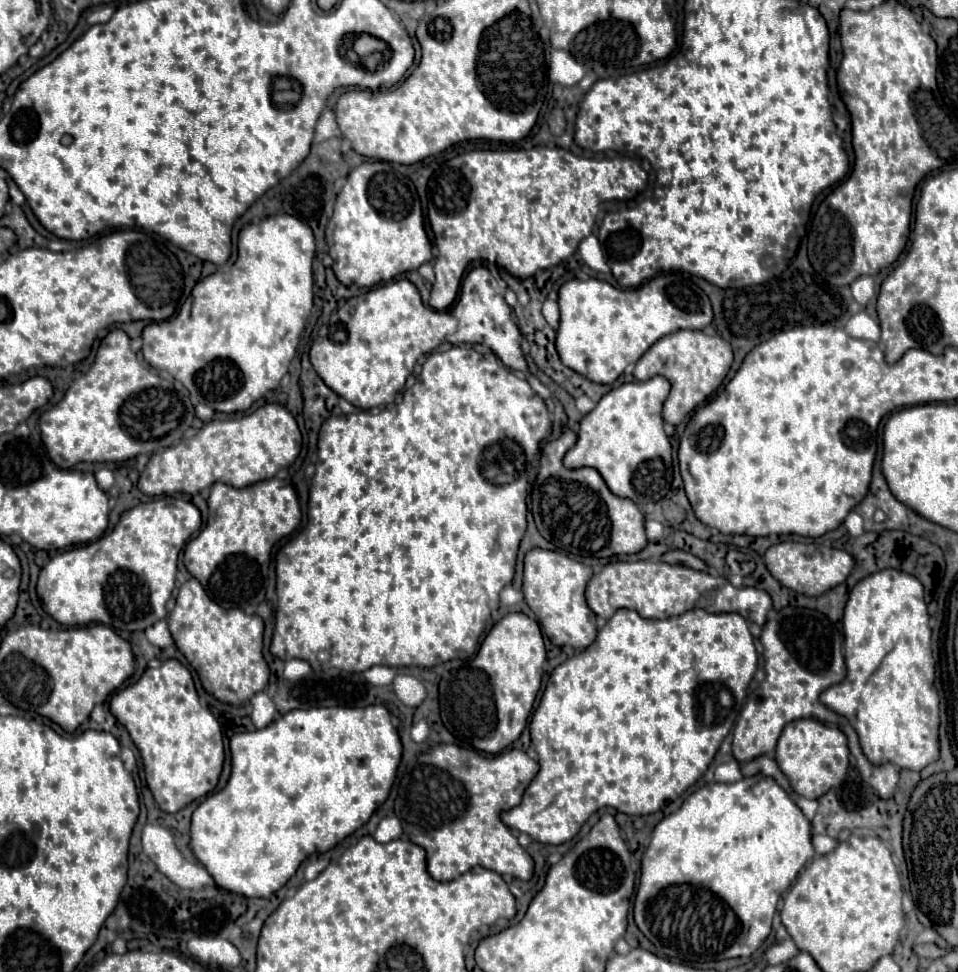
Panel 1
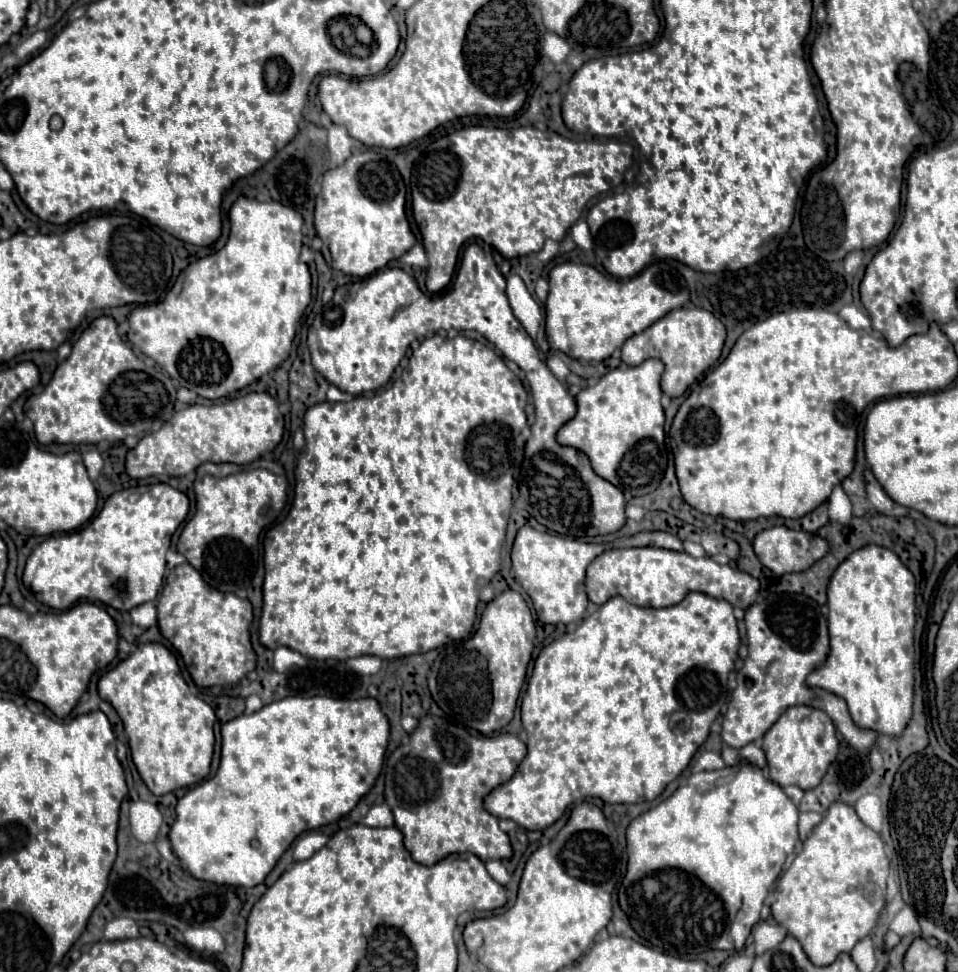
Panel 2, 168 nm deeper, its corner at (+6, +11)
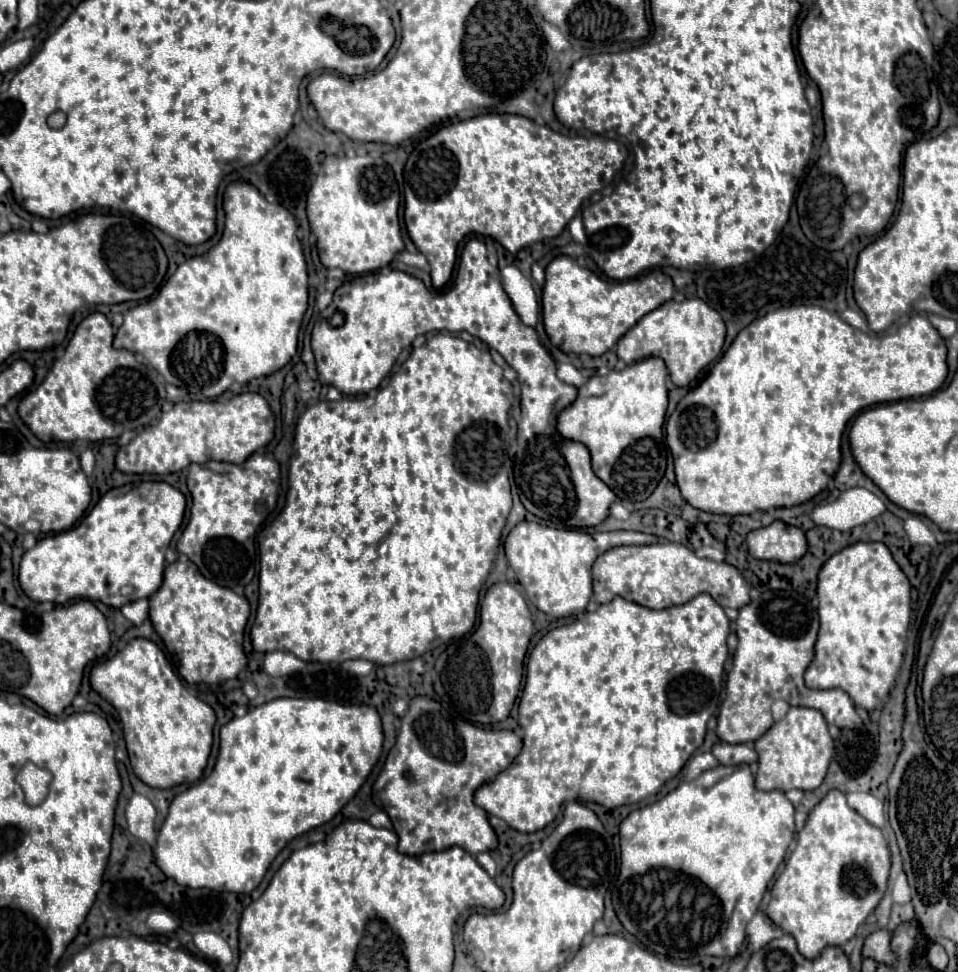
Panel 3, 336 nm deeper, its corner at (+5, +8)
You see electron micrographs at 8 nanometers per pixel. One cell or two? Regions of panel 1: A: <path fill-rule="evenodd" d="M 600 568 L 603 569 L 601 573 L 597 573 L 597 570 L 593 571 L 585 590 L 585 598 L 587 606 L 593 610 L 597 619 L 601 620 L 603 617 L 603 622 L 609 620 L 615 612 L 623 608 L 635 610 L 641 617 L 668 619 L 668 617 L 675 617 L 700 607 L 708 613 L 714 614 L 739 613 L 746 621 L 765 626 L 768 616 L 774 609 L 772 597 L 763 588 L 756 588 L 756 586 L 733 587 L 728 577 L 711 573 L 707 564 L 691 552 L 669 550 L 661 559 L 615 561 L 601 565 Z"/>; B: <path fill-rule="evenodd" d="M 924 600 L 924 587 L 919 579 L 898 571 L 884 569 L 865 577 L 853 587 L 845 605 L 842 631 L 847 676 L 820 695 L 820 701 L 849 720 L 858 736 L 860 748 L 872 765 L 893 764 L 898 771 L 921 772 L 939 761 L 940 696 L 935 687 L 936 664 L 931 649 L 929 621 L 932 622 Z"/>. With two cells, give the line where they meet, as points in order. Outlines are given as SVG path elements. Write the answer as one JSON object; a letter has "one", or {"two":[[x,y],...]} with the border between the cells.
{"A":{"two":[[661,560],[669,563],[683,564],[697,570],[708,571]]},"B":"one"}

